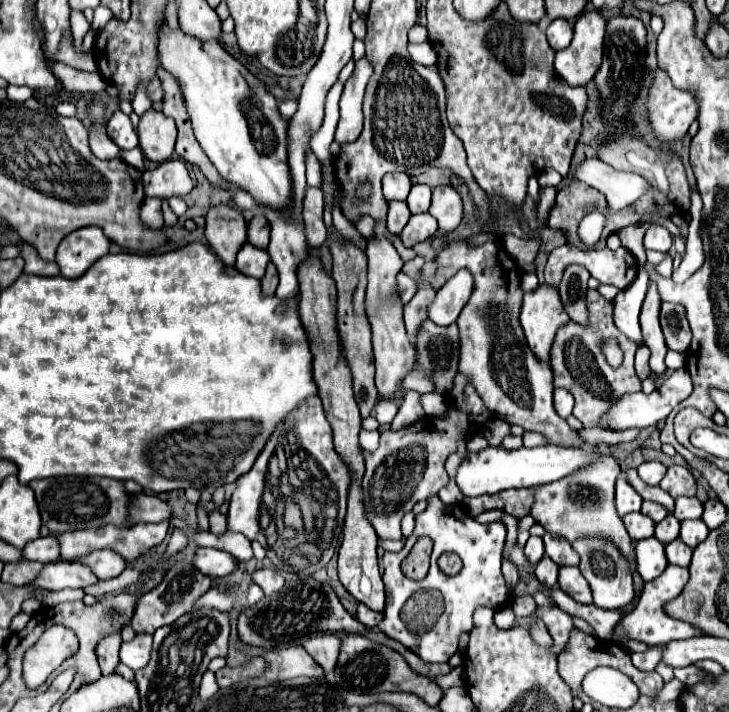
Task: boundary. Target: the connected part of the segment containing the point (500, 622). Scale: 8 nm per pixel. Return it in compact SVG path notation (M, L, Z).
M505 606L505 608L501 608L501 610L495 612L495 626L497 628L507 630L507 628L513 626L513 622L515 622L515 614L513 614L513 610L509 606Z

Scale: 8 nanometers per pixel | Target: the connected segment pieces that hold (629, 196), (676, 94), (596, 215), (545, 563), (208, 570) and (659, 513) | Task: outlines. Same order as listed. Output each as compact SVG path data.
M589 158L577 164L573 176L565 176L557 188L565 188L573 180L585 182L587 186L593 186L603 192L607 198L609 212L617 212L631 206L639 194L647 192L647 182L639 174L613 170L599 158Z
M663 70L655 72L647 108L655 134L665 142L681 138L699 114L697 100L689 92L675 88Z
M599 210L585 214L579 228L577 228L577 234L579 234L581 242L585 246L595 246L599 242L599 238L601 238L605 222L607 222L607 216L603 212L599 212Z
M543 556L535 566L535 576L539 578L541 584L545 584L547 588L553 588L557 586L557 570L559 566L553 560L549 560L549 556Z
M197 548L193 556L193 566L209 578L221 578L237 568L237 560L229 552L217 548Z
M643 502L643 506L641 506L641 512L643 514L647 514L653 522L661 522L669 512L667 512L667 508L663 508L661 504L657 504L657 502Z

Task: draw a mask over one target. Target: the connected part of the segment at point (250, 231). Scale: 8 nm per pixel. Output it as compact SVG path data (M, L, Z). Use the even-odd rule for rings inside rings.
M255 214L249 222L249 228L247 228L247 238L253 246L265 250L267 244L269 244L269 224L267 224L267 218L265 216L259 216Z

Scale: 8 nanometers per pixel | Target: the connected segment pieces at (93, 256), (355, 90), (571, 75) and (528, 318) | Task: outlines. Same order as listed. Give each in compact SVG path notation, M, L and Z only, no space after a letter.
M87 226L65 236L57 248L57 264L65 278L79 278L93 262L109 252L109 238L101 228Z
M363 58L355 62L355 72L345 84L345 90L339 102L341 120L335 132L335 140L341 140L343 144L355 142L363 130L363 96L365 96L365 88L371 74L373 74L373 68Z
M587 10L577 18L569 48L555 56L555 70L569 86L585 86L597 74L603 60L605 28L607 18L597 10Z
M543 284L543 286L537 286L535 292L525 294L519 320L525 332L527 344L535 354L535 358L541 362L549 362L549 352L555 340L555 334L561 326L569 322L569 316L561 306L559 292Z

